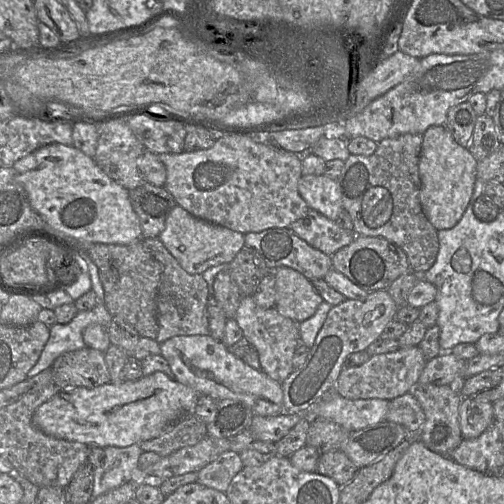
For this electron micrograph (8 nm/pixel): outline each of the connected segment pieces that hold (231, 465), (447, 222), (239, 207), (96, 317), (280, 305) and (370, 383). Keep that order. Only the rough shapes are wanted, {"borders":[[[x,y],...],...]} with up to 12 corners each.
{"borders":[[[229,450],[199,470],[196,482],[226,493],[243,467]],[[443,125],[423,134],[422,210],[436,230],[462,218],[477,160]],[[226,134],[162,153],[193,216],[247,234],[310,210],[302,156]],[[104,303],[78,311],[66,324],[50,326],[50,335],[33,377],[51,368],[60,355],[84,348],[84,329],[109,327],[112,315]],[[292,268],[275,276],[277,311],[298,323],[324,301]],[[418,346],[344,368],[335,384],[351,400],[408,393],[427,363]]]}

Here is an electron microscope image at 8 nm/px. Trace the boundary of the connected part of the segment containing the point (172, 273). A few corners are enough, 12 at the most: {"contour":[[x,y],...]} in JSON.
{"contour":[[158,237],[141,239],[163,267],[157,295],[163,343],[209,335],[208,285]]}

